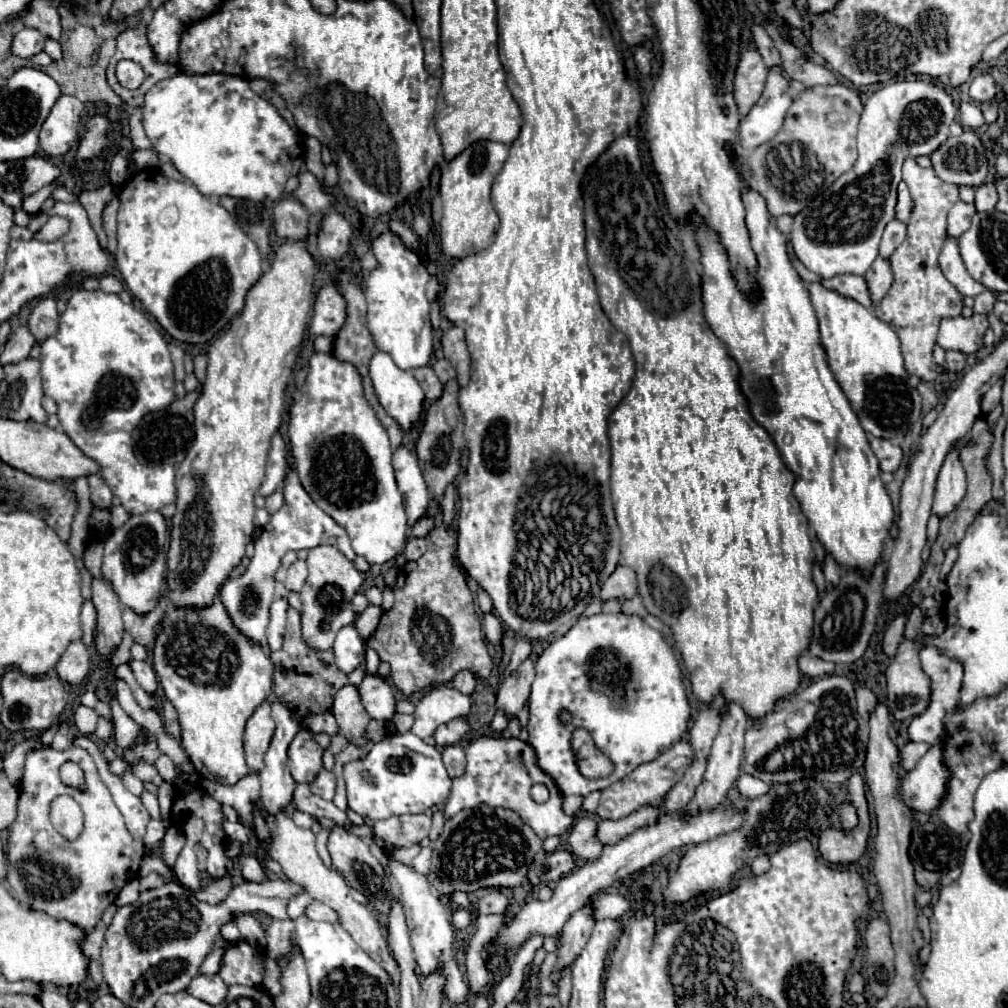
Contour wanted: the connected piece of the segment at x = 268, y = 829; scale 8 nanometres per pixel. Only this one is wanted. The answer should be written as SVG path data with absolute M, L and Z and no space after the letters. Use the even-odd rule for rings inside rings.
M255 806L255 834L259 840L265 840L269 838L271 844L269 844L269 854L273 854L273 858L281 864L283 868L283 874L305 886L309 896L313 896L315 900L331 906L337 914L339 914L339 922L341 926L351 934L351 938L375 960L379 962L387 972L389 976L393 978L393 982L397 984L399 982L399 974L397 974L397 962L393 962L393 956L391 956L391 950L389 950L389 944L381 932L381 926L379 926L379 920L375 918L375 914L355 902L351 898L351 892L349 892L349 884L345 882L345 878L341 878L341 874L337 874L335 870L329 870L323 860L319 858L317 850L315 850L315 834L311 830L303 830L299 826L295 826L295 822L291 820L289 812L281 812L273 818L263 818L261 814L261 806Z

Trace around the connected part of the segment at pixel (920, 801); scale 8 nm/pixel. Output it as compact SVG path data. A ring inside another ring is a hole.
M941 744L931 746L929 754L921 758L917 770L905 774L901 784L901 798L917 812L931 812L945 796L945 764L941 762Z

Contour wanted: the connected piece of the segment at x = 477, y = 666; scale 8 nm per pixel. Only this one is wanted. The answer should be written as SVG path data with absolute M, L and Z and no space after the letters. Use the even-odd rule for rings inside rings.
M447 484L445 496L441 500L443 510L443 526L433 528L427 538L427 552L415 560L407 562L399 568L397 584L393 586L395 604L391 610L383 612L377 630L369 636L367 648L373 648L383 662L391 666L391 682L405 694L421 692L427 686L439 686L453 680L453 676L461 670L471 670L477 678L487 678L493 668L493 658L487 650L487 642L481 630L481 622L475 614L473 594L467 586L465 570L457 562L457 540L447 532L447 526L455 520L455 484Z

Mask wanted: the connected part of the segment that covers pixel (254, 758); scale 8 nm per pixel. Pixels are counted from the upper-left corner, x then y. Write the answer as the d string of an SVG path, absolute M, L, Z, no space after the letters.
M263 702L247 722L245 728L245 758L253 772L263 770L263 756L271 744L275 732L275 720L271 718L269 702Z

